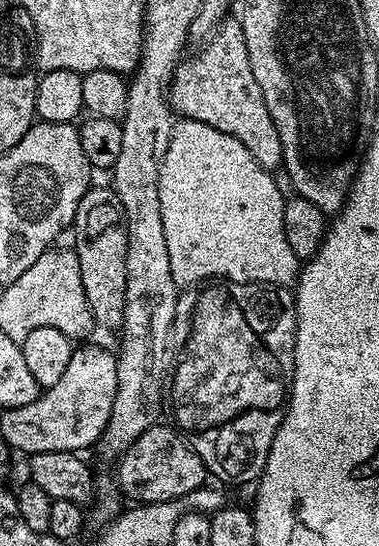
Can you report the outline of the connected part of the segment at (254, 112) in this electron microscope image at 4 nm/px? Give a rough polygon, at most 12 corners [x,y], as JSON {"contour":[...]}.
{"contour":[[240,21],[169,81],[174,115],[235,136],[264,170],[283,144]]}

